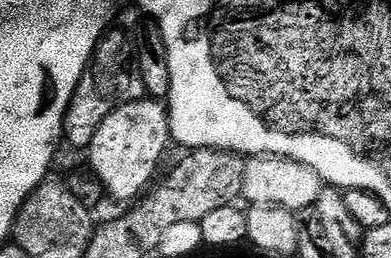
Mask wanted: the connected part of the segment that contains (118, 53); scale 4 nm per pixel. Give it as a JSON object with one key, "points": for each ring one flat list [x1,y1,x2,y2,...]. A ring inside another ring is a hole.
{"points":[[105,33,96,45,92,59,88,61,82,80,78,80,78,88,74,88,74,96,64,117,63,141,69,147,86,148,94,140,94,132,102,128,102,120,106,120,110,112,114,112,122,104,137,102,142,97,145,97,144,85,140,70,136,67,134,46,129,35,127,38,124,34]]}

